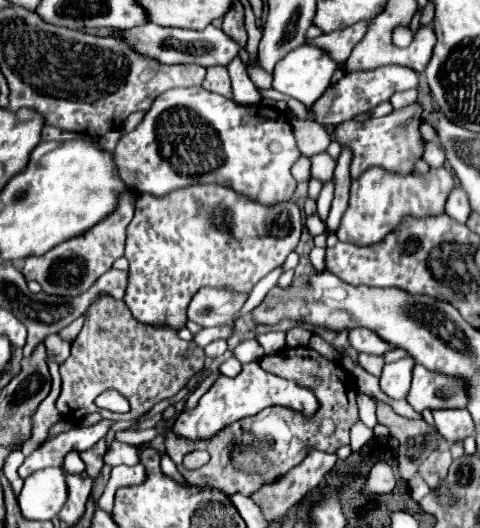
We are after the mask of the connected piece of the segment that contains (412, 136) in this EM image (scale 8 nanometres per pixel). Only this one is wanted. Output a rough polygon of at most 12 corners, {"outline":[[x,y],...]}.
{"outline":[[416,101],[380,119],[340,123],[352,179],[370,167],[414,173],[424,151]]}

